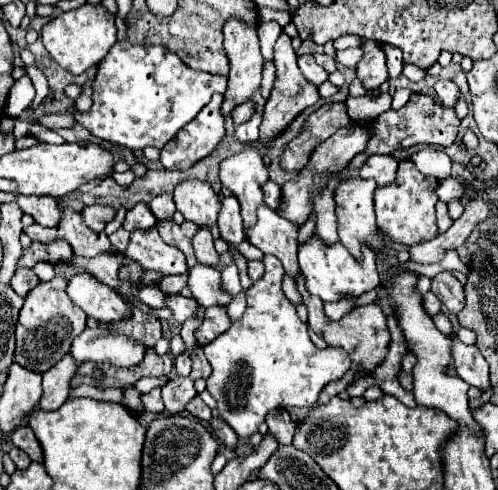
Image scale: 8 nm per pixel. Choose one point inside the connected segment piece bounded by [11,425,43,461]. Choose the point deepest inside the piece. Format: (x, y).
(23, 437)

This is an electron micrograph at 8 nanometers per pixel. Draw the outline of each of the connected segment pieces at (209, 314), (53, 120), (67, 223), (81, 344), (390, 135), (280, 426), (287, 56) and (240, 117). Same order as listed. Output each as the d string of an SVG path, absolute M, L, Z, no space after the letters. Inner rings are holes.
M209 307L209 309L205 309L205 319L195 333L197 341L201 345L207 345L215 337L219 337L223 331L227 331L231 325L233 325L233 321L227 315L227 307Z
M50 114L45 115L38 122L49 129L72 128L74 127L74 118L70 114Z
M67 209L63 213L61 223L55 229L55 237L65 239L73 247L73 253L81 255L81 257L95 257L101 253L109 253L109 249L111 249L107 233L105 231L101 231L101 233L91 231L81 221L81 215L71 209Z
M87 327L71 345L69 355L81 367L85 361L105 361L117 367L133 367L141 363L145 347L133 339L113 335L107 327Z
M413 93L405 107L401 107L399 111L389 109L389 111L381 113L371 123L371 137L369 137L369 143L365 145L363 153L367 157L371 157L371 155L391 155L393 151L407 149L407 147L413 147L413 145L425 145L425 143L449 147L449 145L453 145L453 141L457 137L457 129L459 129L459 117L455 115L455 111L439 105L437 101L433 101L427 95Z
M277 409L277 411L271 411L265 419L265 423L269 425L269 431L277 437L277 439L283 439L285 437L285 445L291 445L291 439L293 439L293 433L295 433L295 423L291 421L289 413L283 411L283 409Z
M281 33L277 43L275 43L275 67L277 67L277 79L275 79L275 85L273 85L273 91L271 91L271 97L267 99L267 105L265 105L265 111L263 111L263 123L261 123L261 141L263 143L269 143L275 135L279 135L295 115L299 115L305 107L313 105L319 101L319 91L313 83L309 83L299 67L297 67L297 55L291 47L291 37L287 33Z
M245 101L245 103L241 103L239 107L235 107L235 111L233 111L233 123L235 125L239 125L239 123L243 123L243 121L247 121L251 115L255 113L255 101Z

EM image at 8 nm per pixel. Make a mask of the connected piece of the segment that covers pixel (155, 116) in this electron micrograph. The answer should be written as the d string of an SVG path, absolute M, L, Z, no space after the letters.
M127 39L117 41L109 55L97 65L97 75L93 79L93 105L87 113L75 113L75 119L91 131L91 135L125 145L129 149L141 151L143 147L163 147L167 141L177 135L181 127L185 127L195 115L209 103L213 93L225 93L227 89L227 77L211 75L203 71L189 69L175 53L161 45L131 45Z

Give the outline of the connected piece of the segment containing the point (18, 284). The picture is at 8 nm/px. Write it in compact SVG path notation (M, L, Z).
M19 267L19 269L15 271L13 279L11 279L11 287L13 287L15 293L21 295L21 297L25 297L37 283L39 283L39 279L37 279L37 275L33 273L33 269L25 269L25 267Z

